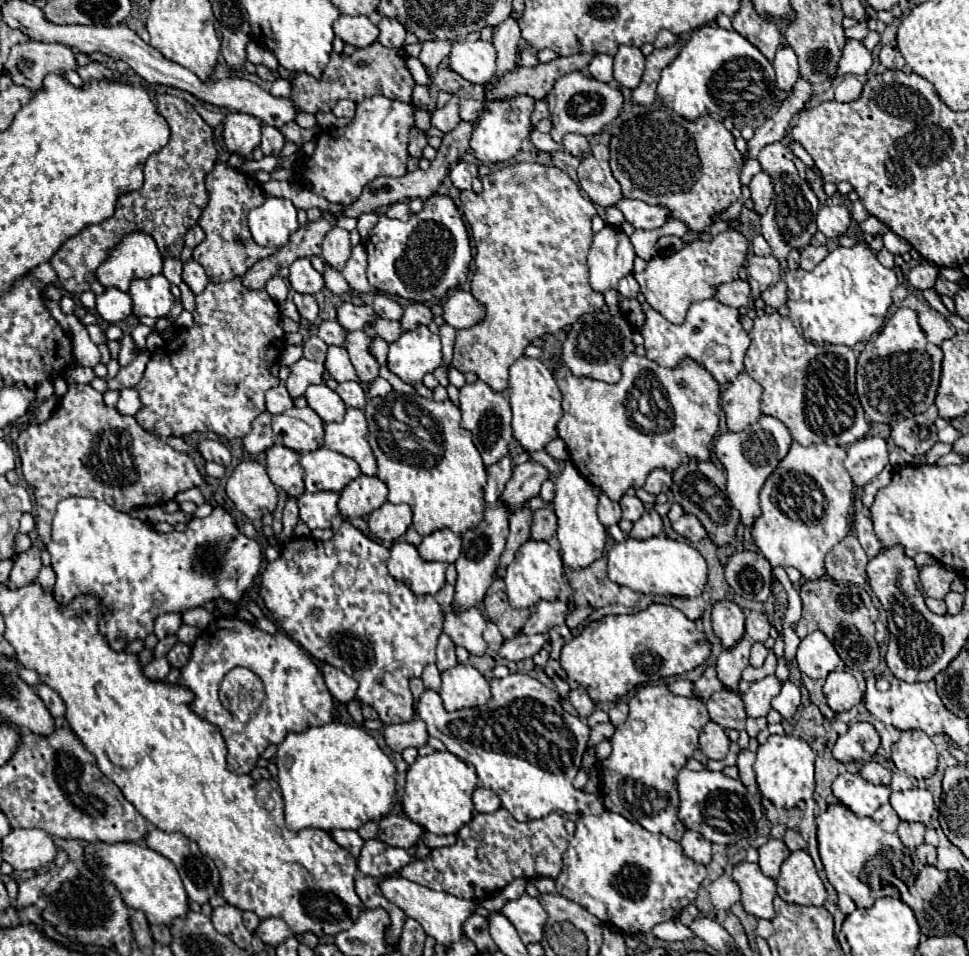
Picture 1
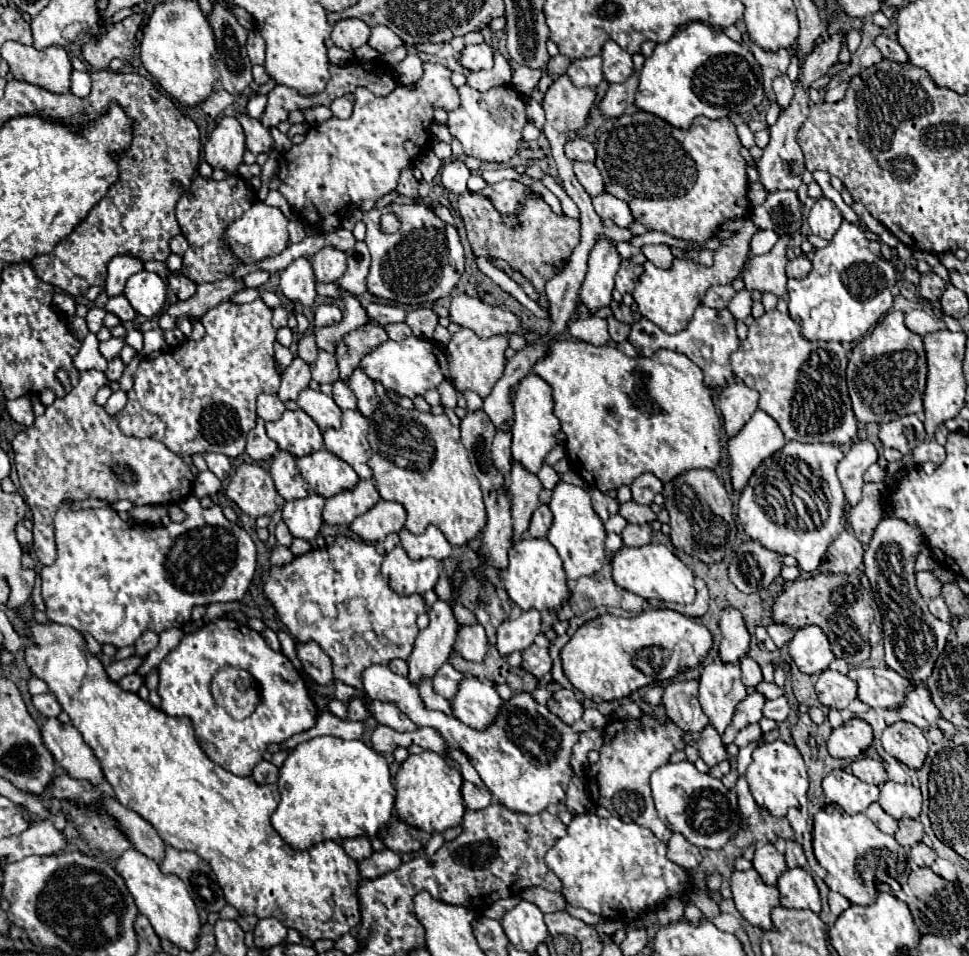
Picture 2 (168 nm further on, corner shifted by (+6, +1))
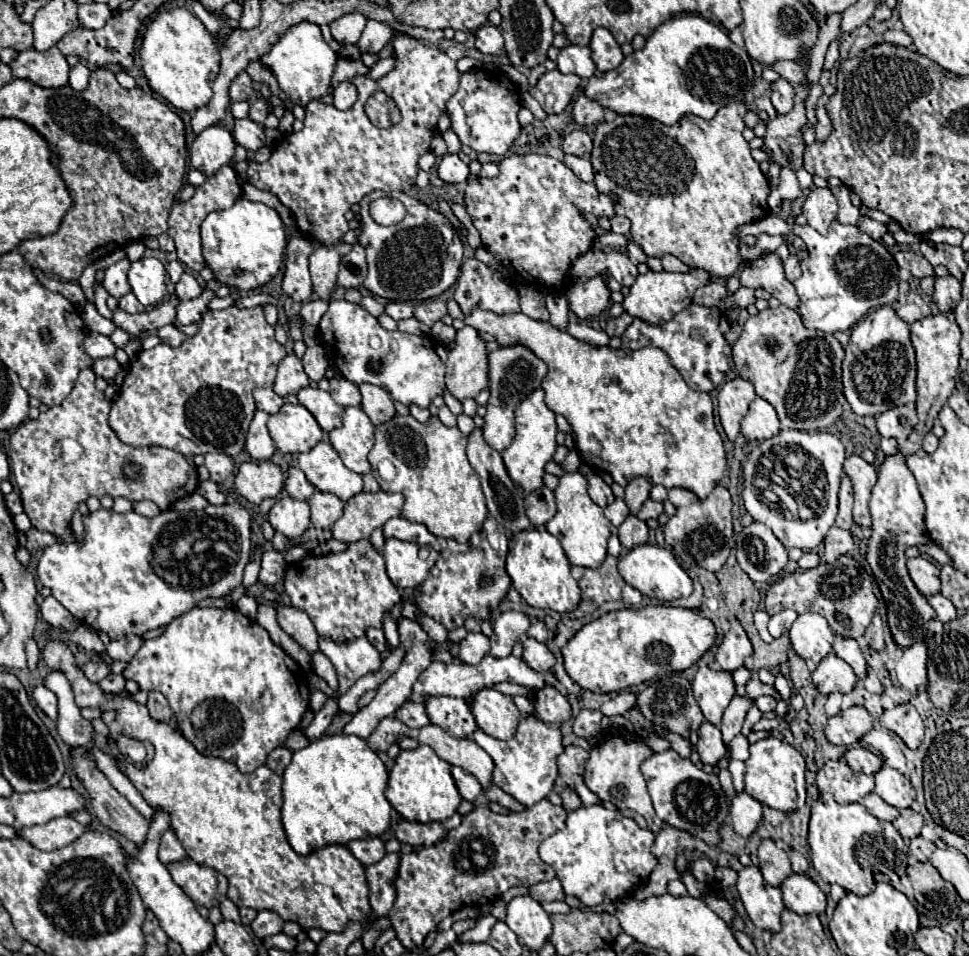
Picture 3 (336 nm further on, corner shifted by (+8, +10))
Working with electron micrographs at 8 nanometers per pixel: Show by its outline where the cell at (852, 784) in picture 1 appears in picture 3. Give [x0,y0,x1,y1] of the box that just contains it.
[817,760,875,804]

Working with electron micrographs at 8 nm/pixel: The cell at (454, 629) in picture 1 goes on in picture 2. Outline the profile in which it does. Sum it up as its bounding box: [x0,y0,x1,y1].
[455,623,487,663]

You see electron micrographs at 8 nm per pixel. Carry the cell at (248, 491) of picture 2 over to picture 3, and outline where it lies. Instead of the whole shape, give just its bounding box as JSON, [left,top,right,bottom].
[235,460,285,504]

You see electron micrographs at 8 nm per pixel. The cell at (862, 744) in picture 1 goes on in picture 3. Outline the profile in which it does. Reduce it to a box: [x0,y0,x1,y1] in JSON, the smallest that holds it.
[825,706,873,746]

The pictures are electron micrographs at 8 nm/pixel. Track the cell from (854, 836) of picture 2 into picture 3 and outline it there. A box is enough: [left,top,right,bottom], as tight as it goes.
[809,794,881,896]

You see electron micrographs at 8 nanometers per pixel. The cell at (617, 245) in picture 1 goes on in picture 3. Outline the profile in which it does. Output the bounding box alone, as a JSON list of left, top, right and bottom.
[567,274,609,318]

